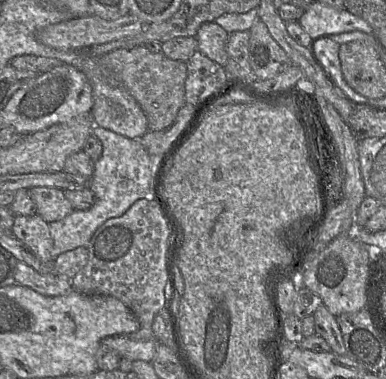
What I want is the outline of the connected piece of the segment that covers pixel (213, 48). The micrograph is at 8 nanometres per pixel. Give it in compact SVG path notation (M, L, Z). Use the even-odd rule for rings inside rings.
M216 22L203 23L195 36L198 50L221 66L228 60L226 44L229 33Z

